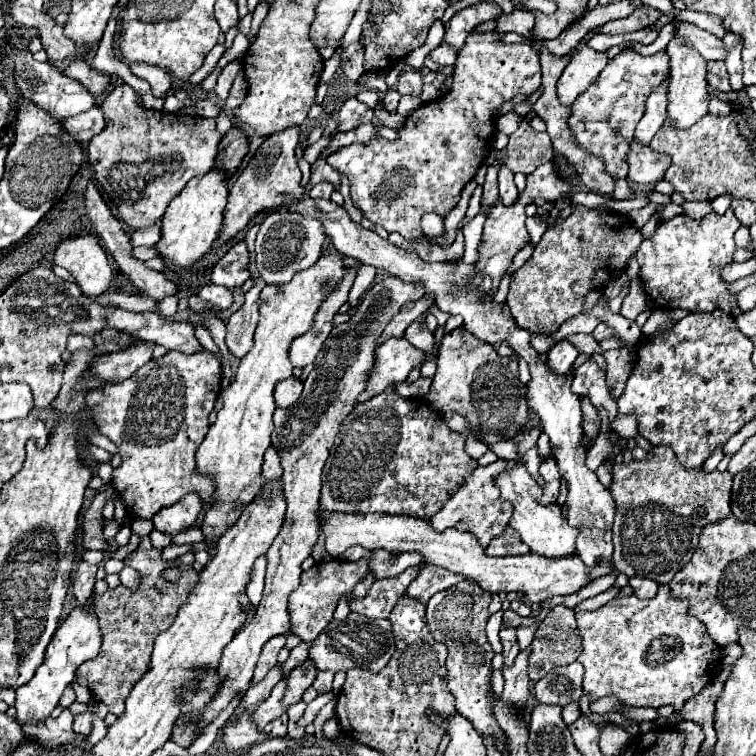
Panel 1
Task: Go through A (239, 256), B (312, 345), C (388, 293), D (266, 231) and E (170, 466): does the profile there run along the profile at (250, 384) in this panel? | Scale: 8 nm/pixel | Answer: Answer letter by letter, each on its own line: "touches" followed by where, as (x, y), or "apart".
A: apart
B: touches (314, 319)
C: touches (273, 426)
D: touches (297, 272)
E: touches (196, 467)

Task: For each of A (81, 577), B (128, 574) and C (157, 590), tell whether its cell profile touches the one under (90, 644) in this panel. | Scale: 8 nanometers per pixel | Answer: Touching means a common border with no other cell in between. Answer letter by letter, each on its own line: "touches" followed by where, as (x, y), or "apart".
A: touches (86, 601)
B: apart
C: touches (101, 636)

